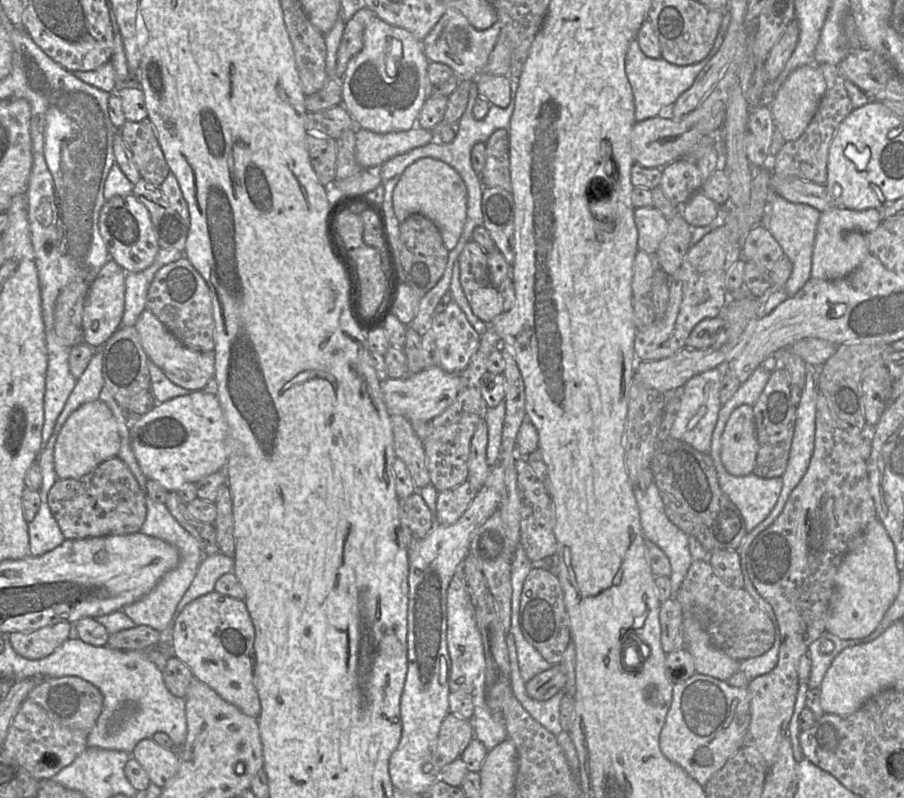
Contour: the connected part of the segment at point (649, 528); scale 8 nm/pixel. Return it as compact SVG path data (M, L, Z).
M654 482L650 484L646 491L642 491L638 487L635 487L634 493L645 538L656 544L669 559L671 565L671 575L669 578L673 597L678 591L693 561L689 551L688 536L668 519L660 492Z

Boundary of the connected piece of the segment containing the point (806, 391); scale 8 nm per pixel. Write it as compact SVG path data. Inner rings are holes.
M808 364L807 366L808 368L806 373L806 382L804 387L802 388L801 401L797 406L796 424L795 424L788 464L784 474L782 475L782 480L783 480L782 490L777 500L777 503L775 504L774 508L769 513L769 515L762 522L760 522L752 531L747 532L739 548L737 549L740 555L740 562L741 562L742 568L743 568L743 565L745 565L745 553L747 553L747 549L750 543L754 540L754 538L758 534L760 534L764 529L766 529L769 525L771 525L774 522L774 520L778 517L778 515L781 513L790 493L798 485L798 483L801 481L801 479L805 475L811 461L811 457L812 457L814 445L815 445L816 405L817 405L818 394L820 392L817 387L818 368L811 367Z

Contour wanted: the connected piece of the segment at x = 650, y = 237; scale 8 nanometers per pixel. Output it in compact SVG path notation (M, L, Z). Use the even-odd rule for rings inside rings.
M654 206L634 209L640 251L655 256L661 240L667 233L669 220Z

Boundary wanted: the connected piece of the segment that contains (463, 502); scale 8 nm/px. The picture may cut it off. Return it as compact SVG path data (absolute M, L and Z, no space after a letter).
M469 480L448 490L439 491L434 518L438 524L452 525L464 514L476 497L476 489Z

